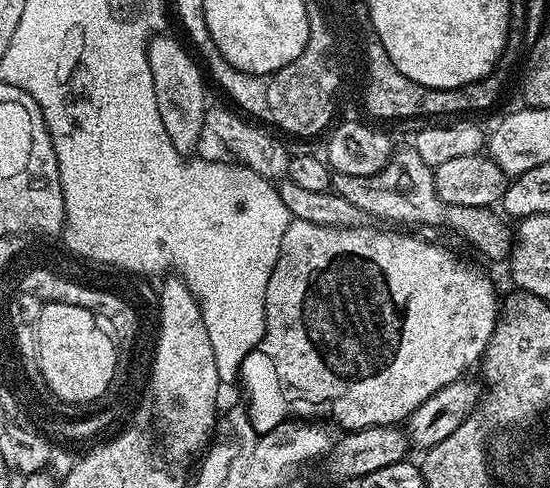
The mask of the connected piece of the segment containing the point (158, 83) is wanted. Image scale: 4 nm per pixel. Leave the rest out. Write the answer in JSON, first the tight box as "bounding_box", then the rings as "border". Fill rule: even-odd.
{"bounding_box":[148,36,205,135],"border":[[[153,36],[148,43],[150,75],[154,75],[154,95],[158,99],[158,115],[162,115],[162,127],[166,127],[166,135],[172,133],[172,129],[199,129],[204,133],[205,74],[187,48],[184,50],[174,38],[164,36]],[[199,68],[202,74],[200,74]]]}

